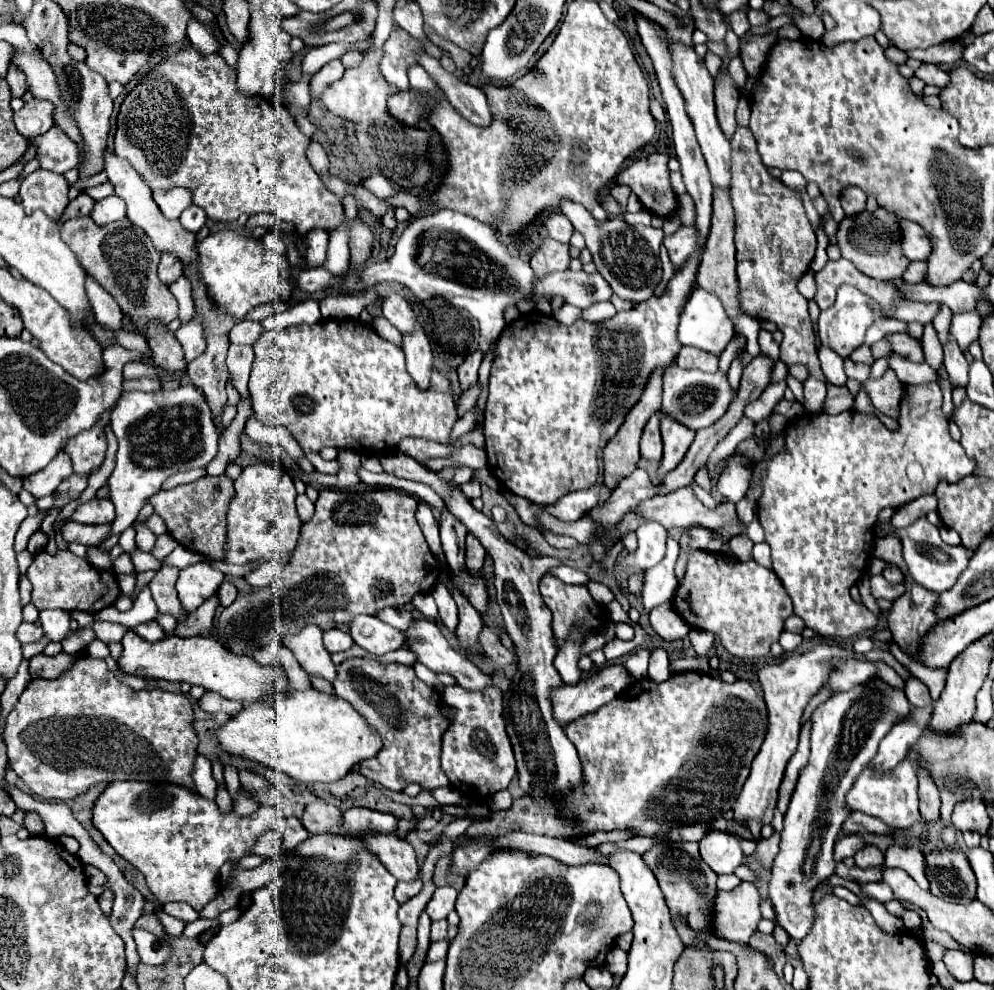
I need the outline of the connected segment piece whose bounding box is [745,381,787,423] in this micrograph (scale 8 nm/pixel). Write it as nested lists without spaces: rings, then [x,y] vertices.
[[[779,381],[771,387],[767,387],[759,399],[755,399],[753,403],[749,403],[745,407],[745,417],[749,417],[753,423],[759,423],[759,421],[767,419],[773,413],[773,409],[777,407],[777,403],[783,399],[785,387],[787,387],[785,381]]]

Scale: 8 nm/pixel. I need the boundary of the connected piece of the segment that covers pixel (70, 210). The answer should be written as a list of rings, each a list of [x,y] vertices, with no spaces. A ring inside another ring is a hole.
[[[79,193],[79,197],[70,201],[59,222],[63,223],[76,216],[88,216],[93,205],[95,205],[95,199],[91,199],[87,193]]]

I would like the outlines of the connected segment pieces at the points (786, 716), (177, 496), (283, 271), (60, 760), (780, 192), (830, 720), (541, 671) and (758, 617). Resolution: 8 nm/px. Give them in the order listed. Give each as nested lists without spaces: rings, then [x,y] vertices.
[[[821,643],[821,645],[817,645],[815,649],[811,649],[807,653],[791,653],[785,659],[781,659],[779,663],[765,665],[759,671],[763,697],[767,701],[767,711],[769,711],[769,727],[767,727],[765,741],[763,741],[757,757],[751,763],[751,773],[745,781],[743,793],[739,795],[739,801],[735,801],[735,807],[733,807],[735,821],[745,825],[745,819],[751,817],[751,819],[761,821],[763,825],[771,823],[773,809],[777,805],[777,789],[779,789],[779,783],[783,779],[785,765],[797,749],[803,711],[805,711],[811,695],[815,695],[819,691],[819,687],[829,679],[829,675],[833,671],[831,661],[849,661],[849,659],[857,659],[857,661],[861,661],[861,659],[863,661],[882,660],[893,667],[904,681],[909,675],[912,675],[888,652],[873,649],[866,654],[861,654],[849,651],[845,647],[839,647],[839,645],[827,645],[827,643]]]
[[[205,475],[193,483],[179,485],[169,491],[159,491],[155,497],[151,497],[149,503],[155,507],[155,513],[167,523],[169,533],[183,547],[201,553],[207,559],[223,561],[223,549],[227,545],[227,511],[233,497],[235,497],[233,479],[229,479],[227,475],[219,477]]]
[[[219,231],[197,243],[199,253],[199,277],[207,285],[207,291],[215,303],[227,307],[227,311],[241,322],[245,313],[261,303],[275,299],[289,299],[293,291],[291,267],[285,255],[269,251],[261,241],[243,237],[235,231]]]
[[[89,655],[79,657],[75,667],[53,681],[31,679],[7,717],[5,745],[13,771],[45,801],[75,799],[101,781],[111,783],[119,779],[177,783],[195,789],[191,769],[197,757],[197,733],[193,729],[189,699],[183,693],[167,693],[161,689],[133,691],[109,671],[103,659]]]
[[[737,125],[731,137],[731,171],[733,191],[731,201],[735,209],[735,247],[737,247],[737,281],[741,309],[759,321],[773,321],[783,333],[781,361],[787,365],[809,365],[811,377],[805,387],[805,413],[823,413],[825,375],[819,367],[815,331],[807,311],[807,299],[797,291],[799,279],[807,273],[815,257],[815,231],[807,219],[803,199],[789,189],[781,179],[771,177],[767,167],[759,161],[757,145],[749,127]]]
[[[881,677],[857,683],[849,691],[839,691],[813,711],[811,757],[799,775],[791,797],[785,827],[781,831],[779,855],[773,861],[773,877],[769,881],[769,895],[777,913],[777,923],[791,935],[791,939],[801,941],[809,933],[813,891],[823,879],[835,873],[835,839],[841,833],[843,821],[851,813],[845,803],[847,789],[851,789],[859,769],[875,757],[881,739],[909,713],[911,703],[907,701],[905,691],[891,687]]]
[[[391,453],[391,457],[379,457],[385,473],[403,477],[409,481],[421,481],[429,485],[447,505],[457,521],[461,521],[471,535],[475,535],[485,551],[491,555],[495,565],[495,589],[497,589],[497,603],[501,607],[501,615],[507,627],[507,633],[513,641],[513,655],[515,655],[515,675],[511,677],[509,689],[503,693],[503,717],[505,729],[511,739],[515,759],[517,759],[517,773],[519,773],[519,787],[525,795],[529,795],[539,807],[553,807],[557,809],[557,817],[563,825],[577,825],[579,819],[567,813],[565,801],[575,793],[575,789],[583,787],[583,767],[577,755],[577,749],[565,735],[565,727],[553,715],[551,691],[563,687],[563,681],[553,665],[557,647],[555,635],[551,629],[553,613],[543,603],[539,593],[539,581],[547,573],[549,567],[559,565],[557,559],[551,557],[529,557],[523,549],[511,545],[497,529],[497,525],[477,511],[471,501],[463,495],[461,487],[455,481],[445,481],[439,477],[437,471],[429,469],[427,465],[415,461],[403,453]]]
[[[683,531],[679,547],[687,557],[687,567],[671,601],[677,613],[689,627],[711,631],[733,657],[767,657],[771,643],[779,641],[785,619],[793,615],[791,597],[779,577],[755,559],[737,561],[723,553],[693,549],[689,541],[689,533]]]

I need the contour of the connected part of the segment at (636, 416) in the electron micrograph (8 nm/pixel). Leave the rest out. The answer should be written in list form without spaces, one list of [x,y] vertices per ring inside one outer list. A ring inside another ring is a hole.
[[[663,367],[655,369],[651,375],[649,375],[649,381],[639,397],[639,401],[631,407],[631,411],[625,415],[625,421],[623,425],[619,427],[619,431],[615,433],[615,437],[605,445],[605,487],[607,489],[615,489],[619,479],[627,477],[633,473],[635,469],[635,463],[639,461],[639,437],[641,437],[641,431],[645,427],[645,423],[649,421],[649,417],[653,413],[657,413],[661,409],[661,383],[663,383]]]

